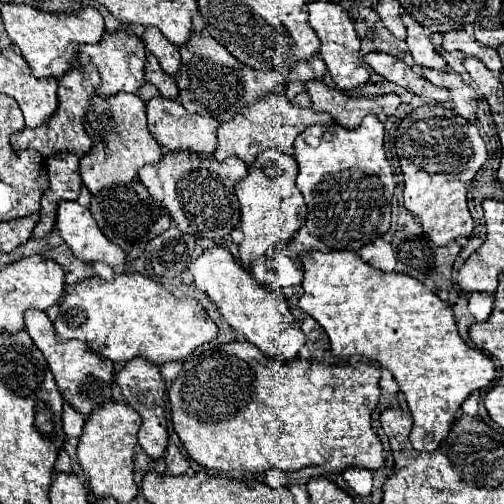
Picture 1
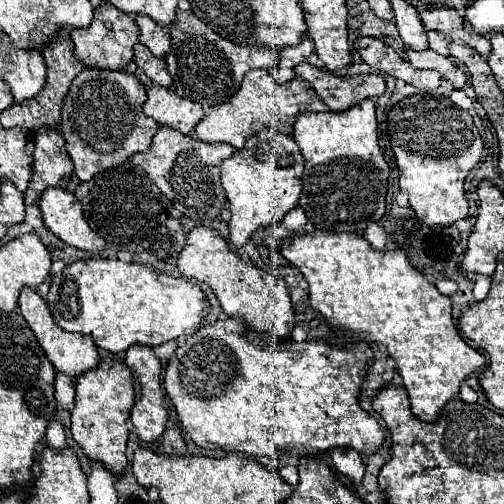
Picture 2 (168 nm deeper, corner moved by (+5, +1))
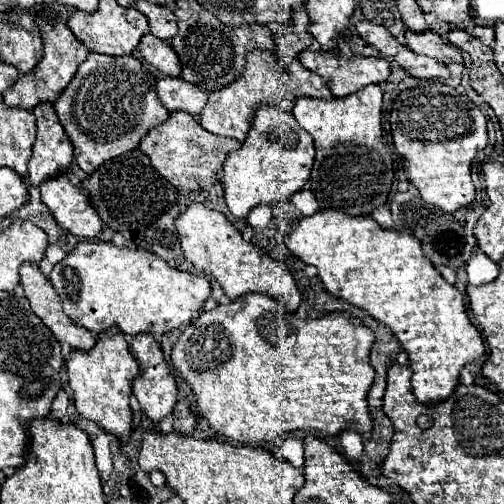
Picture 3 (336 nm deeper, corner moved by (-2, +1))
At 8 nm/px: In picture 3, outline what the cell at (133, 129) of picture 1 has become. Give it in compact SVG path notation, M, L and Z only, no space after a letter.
M88 53L86 61L78 67L76 77L70 81L68 89L64 89L60 99L54 103L54 109L66 135L74 145L74 159L86 173L94 173L104 161L122 155L124 147L138 147L152 127L164 123L170 117L168 109L164 109L164 105L156 97L156 81L152 73L148 73L144 63L132 55L110 57L100 53Z

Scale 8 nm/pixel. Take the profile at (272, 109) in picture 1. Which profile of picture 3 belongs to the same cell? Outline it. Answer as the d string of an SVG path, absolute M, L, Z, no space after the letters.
M256 49L256 51L248 53L246 69L244 69L242 77L236 79L236 83L220 89L216 93L210 93L208 103L204 107L204 113L200 113L200 117L198 117L198 123L214 135L232 137L242 143L246 139L246 133L252 127L254 113L260 105L272 103L284 111L292 111L296 99L300 99L300 97L318 97L324 101L334 99L330 89L326 87L326 81L320 75L310 73L298 61L294 61L290 65L290 69L284 69L278 65L278 61L272 53L264 53L264 51Z

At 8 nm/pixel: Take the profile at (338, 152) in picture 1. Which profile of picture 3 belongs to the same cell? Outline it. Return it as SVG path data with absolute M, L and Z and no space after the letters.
M368 85L344 99L298 99L294 119L306 129L316 147L316 159L310 177L310 191L320 209L348 211L354 217L368 217L374 209L386 205L394 169L392 157L382 143L382 89Z

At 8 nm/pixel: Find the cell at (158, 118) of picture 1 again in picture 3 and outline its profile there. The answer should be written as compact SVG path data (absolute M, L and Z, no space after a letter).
M180 77L160 79L156 85L156 91L158 91L158 99L170 113L186 111L186 113L198 117L208 101L208 95L202 89L188 85Z

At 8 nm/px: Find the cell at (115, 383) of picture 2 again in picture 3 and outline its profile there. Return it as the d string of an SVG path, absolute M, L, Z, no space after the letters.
M104 333L98 337L90 351L72 351L66 361L70 387L74 391L74 407L80 417L96 423L102 431L114 435L120 441L128 441L132 431L130 395L132 383L138 377L138 363L130 353L130 345L120 333Z

